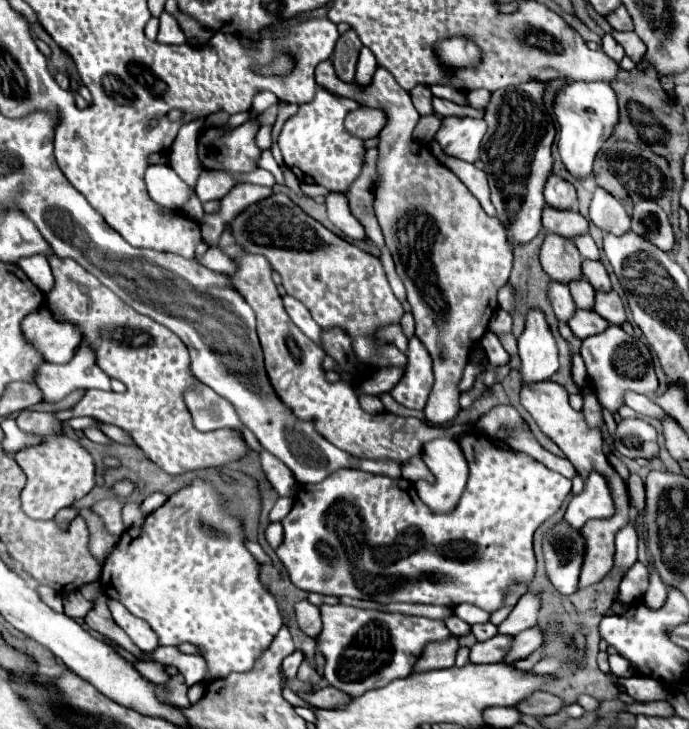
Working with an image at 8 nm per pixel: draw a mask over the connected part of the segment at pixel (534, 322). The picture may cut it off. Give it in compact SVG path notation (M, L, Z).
M530 308L526 314L524 332L518 338L518 354L522 358L520 374L524 384L548 380L558 370L558 346L540 308Z

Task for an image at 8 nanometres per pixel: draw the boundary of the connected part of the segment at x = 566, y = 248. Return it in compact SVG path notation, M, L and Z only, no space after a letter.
M548 234L540 250L540 264L544 272L562 284L570 284L582 278L582 258L576 246L556 234Z

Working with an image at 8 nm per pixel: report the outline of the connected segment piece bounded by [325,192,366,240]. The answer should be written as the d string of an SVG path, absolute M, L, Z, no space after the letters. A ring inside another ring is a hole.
M330 192L326 196L326 208L330 221L334 226L338 226L346 236L354 238L354 240L364 240L366 232L364 228L358 224L358 220L352 215L348 200L344 194L336 194Z

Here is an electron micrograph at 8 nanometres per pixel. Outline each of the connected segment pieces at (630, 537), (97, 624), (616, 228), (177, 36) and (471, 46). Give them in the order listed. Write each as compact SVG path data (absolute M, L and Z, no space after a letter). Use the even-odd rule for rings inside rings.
M634 508L630 512L630 524L616 534L616 554L614 554L614 566L628 570L636 560L638 560L638 536L632 526L634 522Z
M106 596L94 598L94 608L88 612L88 616L86 616L84 620L86 620L86 624L88 624L90 630L96 630L96 632L100 632L102 636L112 638L114 642L118 642L122 648L126 648L126 650L132 652L134 656L138 656L138 658L142 658L142 660L152 660L150 654L144 652L144 650L140 650L136 644L132 644L130 636L114 622L114 618L112 618L112 614L110 614L110 610L108 610L108 598L106 598Z
M596 186L594 190L594 198L590 204L590 220L604 232L612 234L624 234L630 228L630 216L626 214L624 206L602 186Z
M164 12L160 16L160 32L158 32L158 42L160 44L184 44L184 32L182 28L178 26L176 18L170 16L168 12Z
M450 38L436 44L436 54L450 66L468 66L480 62L480 48L466 38Z

